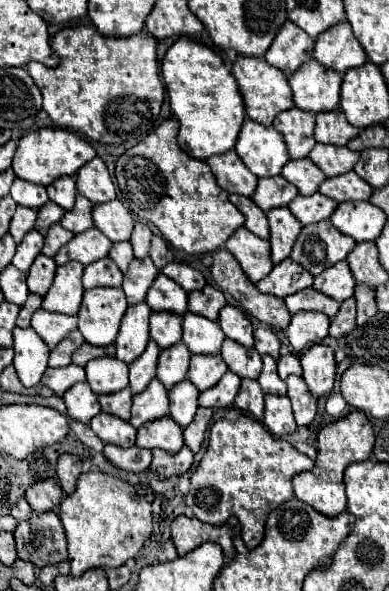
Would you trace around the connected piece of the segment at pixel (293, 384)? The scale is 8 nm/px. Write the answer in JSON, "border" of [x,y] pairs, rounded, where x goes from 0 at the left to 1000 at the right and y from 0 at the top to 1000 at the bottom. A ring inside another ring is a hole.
{"border":[[[746,635],[740,648],[740,672],[751,679],[751,695],[766,719],[797,719],[812,702],[812,672],[781,651],[781,641],[766,635]]]}

